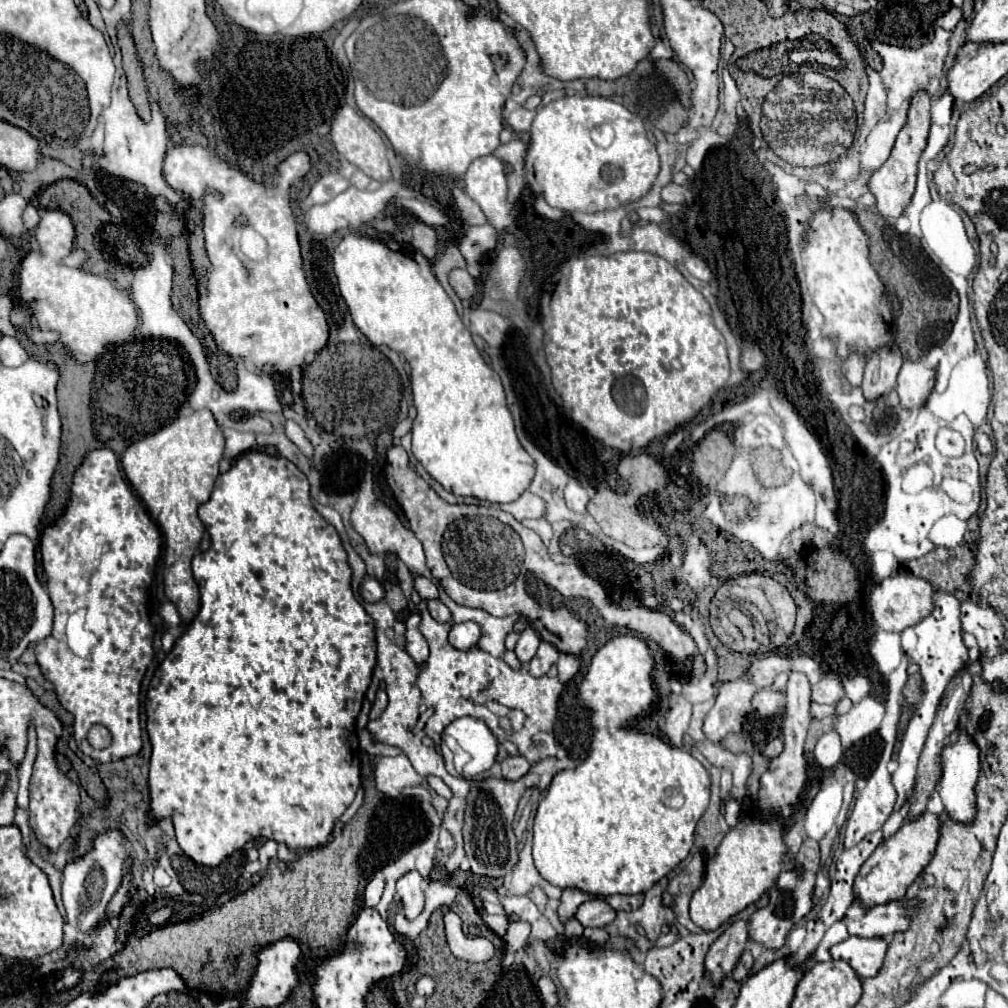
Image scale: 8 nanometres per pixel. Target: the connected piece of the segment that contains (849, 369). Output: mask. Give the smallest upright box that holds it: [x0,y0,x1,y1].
[843,355,865,385]

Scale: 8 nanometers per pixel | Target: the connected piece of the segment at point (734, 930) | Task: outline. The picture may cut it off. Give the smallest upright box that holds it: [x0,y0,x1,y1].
[705,921,747,987]

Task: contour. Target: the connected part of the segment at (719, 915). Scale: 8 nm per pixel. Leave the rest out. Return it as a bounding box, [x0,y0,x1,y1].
[689,817,801,931]

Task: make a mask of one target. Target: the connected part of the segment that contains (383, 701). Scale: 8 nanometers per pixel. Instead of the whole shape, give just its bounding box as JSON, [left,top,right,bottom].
[369,689,387,719]

